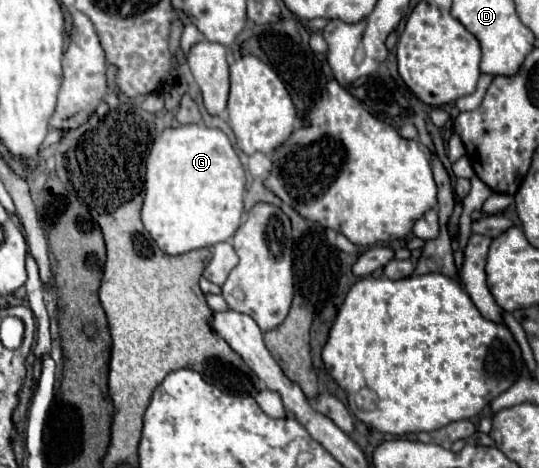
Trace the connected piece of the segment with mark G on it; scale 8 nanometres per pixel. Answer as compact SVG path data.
M181 125L159 133L147 157L145 189L143 225L169 255L229 241L241 225L245 171L221 129Z

